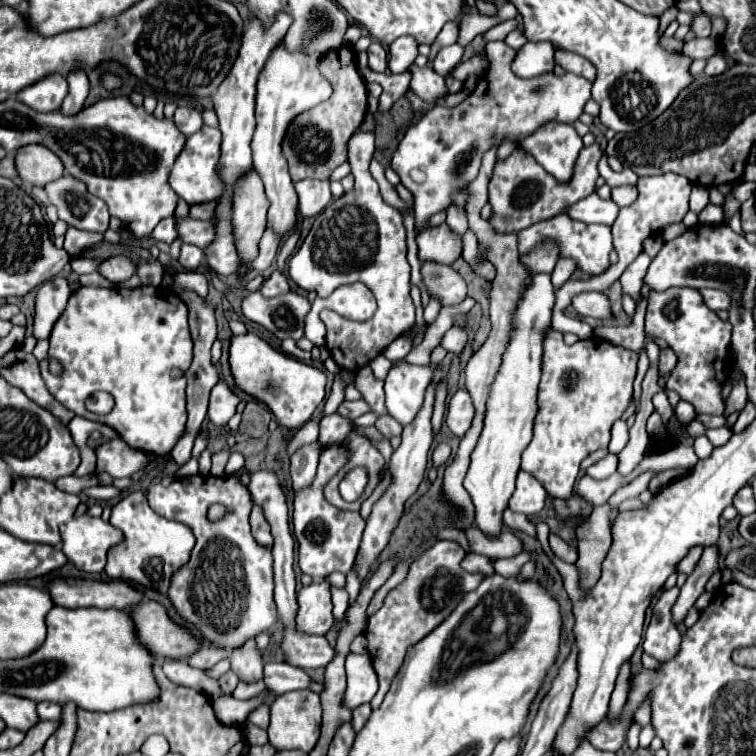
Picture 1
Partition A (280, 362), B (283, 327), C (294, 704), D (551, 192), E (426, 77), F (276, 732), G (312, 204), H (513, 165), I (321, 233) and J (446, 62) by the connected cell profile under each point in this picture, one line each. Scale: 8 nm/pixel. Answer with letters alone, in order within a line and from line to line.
A
B
C F
D H
E
G
I
J

